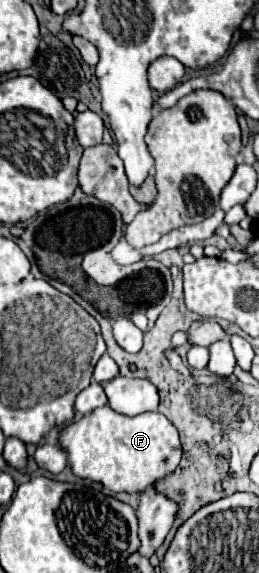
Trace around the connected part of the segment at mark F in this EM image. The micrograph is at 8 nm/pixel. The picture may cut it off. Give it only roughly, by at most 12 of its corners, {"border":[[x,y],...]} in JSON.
{"border":[[101,406],[59,434],[75,476],[143,492],[181,460],[161,412]]}

